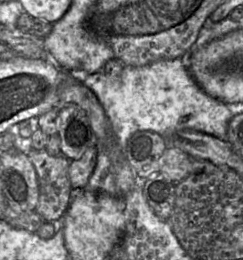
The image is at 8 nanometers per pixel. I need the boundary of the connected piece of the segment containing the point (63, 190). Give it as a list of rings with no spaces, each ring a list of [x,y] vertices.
[[[31,149],[28,157],[35,167],[39,183],[35,211],[45,221],[61,221],[71,202],[73,189],[68,175],[70,160],[62,154],[51,156],[45,149]]]

